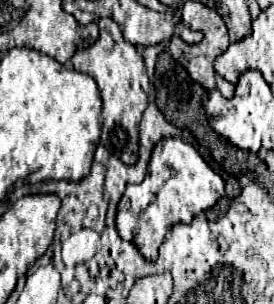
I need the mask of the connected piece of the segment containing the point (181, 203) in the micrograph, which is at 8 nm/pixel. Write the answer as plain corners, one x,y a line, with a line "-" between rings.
164,138
154,146
148,172
142,184
130,184
120,198
116,230
120,238
132,242
138,252
154,262
164,234
174,224
190,224
192,218
212,208
224,196
224,180
202,160
198,150
180,138

